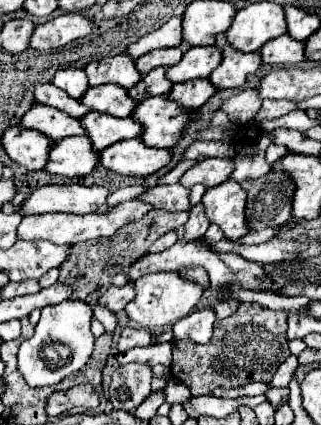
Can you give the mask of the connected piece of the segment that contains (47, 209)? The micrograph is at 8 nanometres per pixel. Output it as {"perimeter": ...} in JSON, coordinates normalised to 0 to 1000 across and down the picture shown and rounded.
{"perimeter":[[[143,435],[118,440],[69,482],[69,506],[131,506],[131,501],[336,501],[330,478],[336,445],[312,435]]]}

